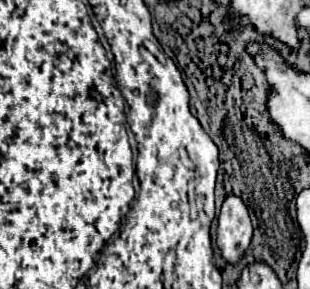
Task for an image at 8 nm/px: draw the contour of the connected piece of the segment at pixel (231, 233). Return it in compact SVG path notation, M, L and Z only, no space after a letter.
M230 193L226 195L218 215L218 247L226 261L236 263L248 249L252 239L252 223L244 201Z

